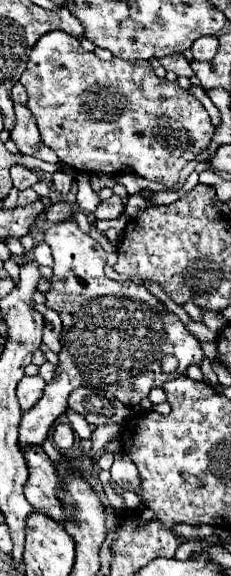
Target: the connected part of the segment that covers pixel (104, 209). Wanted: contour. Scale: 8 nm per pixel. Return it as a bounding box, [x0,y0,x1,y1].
[93,195,125,219]

